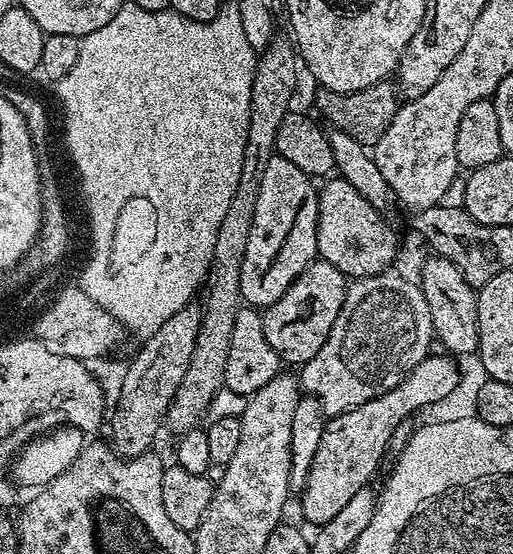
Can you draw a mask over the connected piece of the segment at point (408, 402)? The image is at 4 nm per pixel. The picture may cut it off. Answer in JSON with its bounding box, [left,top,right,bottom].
[299,352,459,527]

